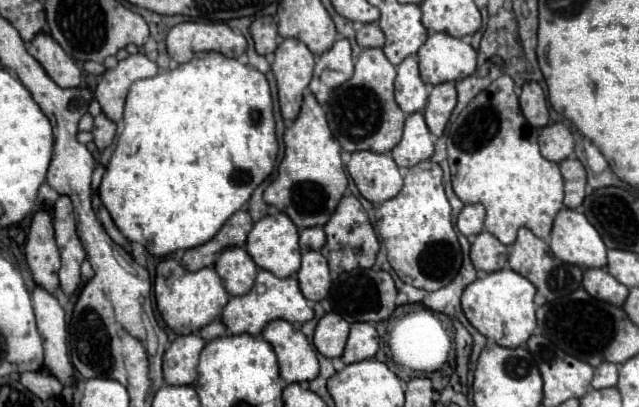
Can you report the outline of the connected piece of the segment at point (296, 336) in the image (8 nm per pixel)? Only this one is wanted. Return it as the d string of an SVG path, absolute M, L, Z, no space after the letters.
M276 319L264 327L262 337L272 345L278 357L280 377L286 383L304 383L318 375L316 353L298 325Z

